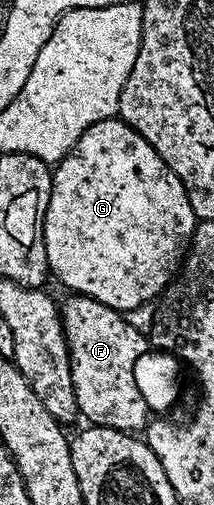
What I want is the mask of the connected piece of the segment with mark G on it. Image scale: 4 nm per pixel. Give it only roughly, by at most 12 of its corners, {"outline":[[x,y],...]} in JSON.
{"outline":[[121,119],[54,166],[47,267],[120,311],[154,302],[197,218]]}

